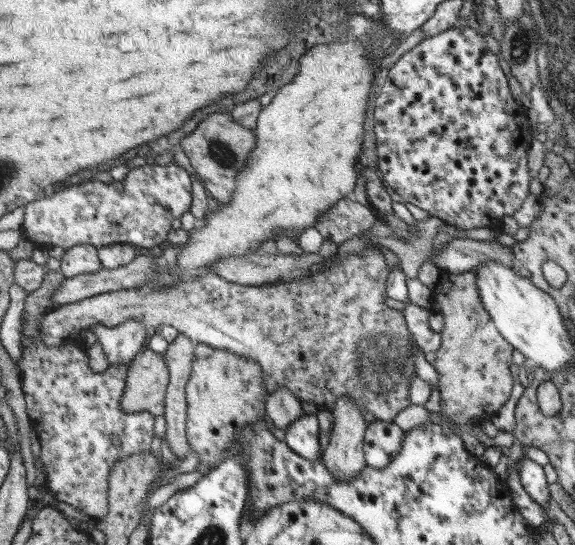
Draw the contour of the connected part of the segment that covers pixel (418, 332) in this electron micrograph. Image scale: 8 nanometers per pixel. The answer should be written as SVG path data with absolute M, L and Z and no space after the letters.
M411 302L401 311L406 329L417 348L423 353L437 350L441 344L441 336L429 328L428 316L431 313Z

